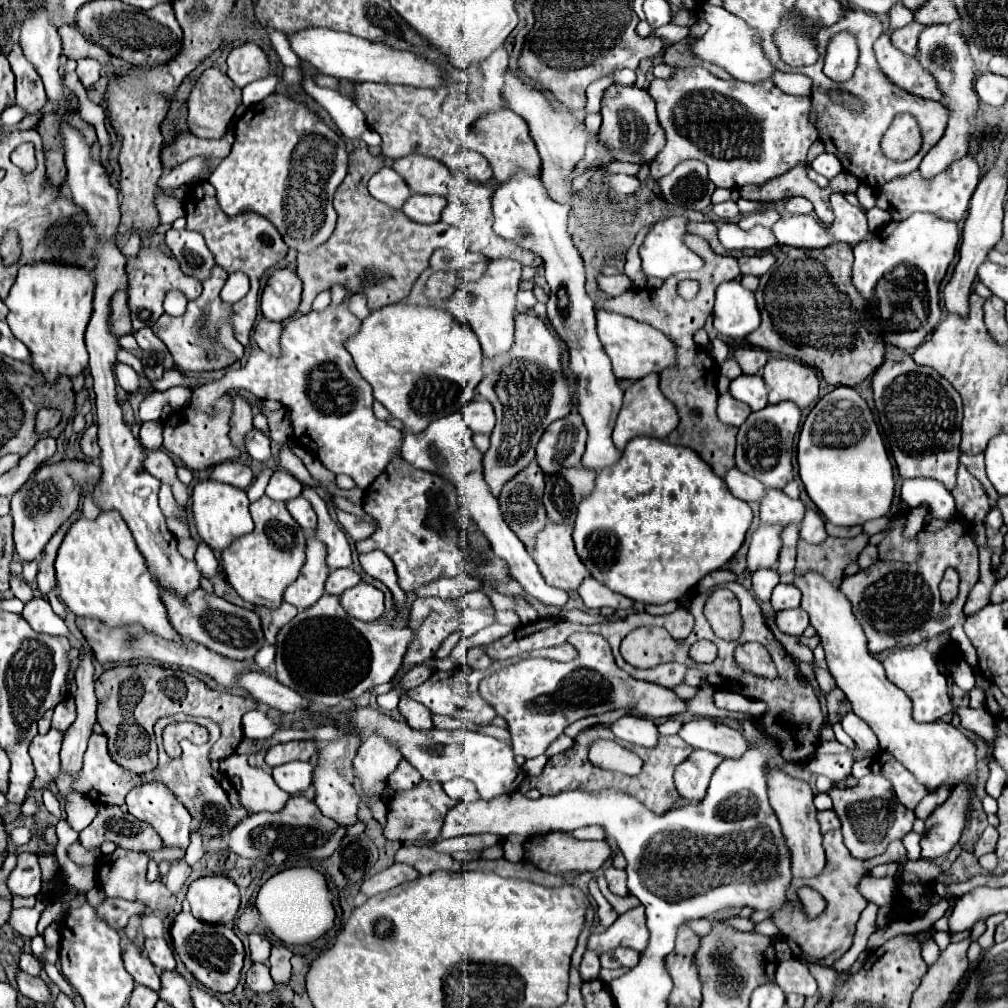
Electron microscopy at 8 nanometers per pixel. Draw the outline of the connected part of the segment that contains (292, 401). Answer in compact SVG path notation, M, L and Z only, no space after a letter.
M344 298L338 306L328 306L324 312L312 310L306 316L290 318L284 324L280 336L280 356L268 356L268 352L262 352L258 346L252 346L248 362L240 370L226 374L228 384L224 392L244 388L252 392L258 400L278 400L284 408L290 410L294 438L314 450L324 468L334 474L348 474L356 482L356 488L366 490L400 450L404 436L388 422L378 420L372 412L372 386L360 376L352 362L352 356L344 348L344 340L356 334L356 328L360 328L360 320L348 310L348 298Z

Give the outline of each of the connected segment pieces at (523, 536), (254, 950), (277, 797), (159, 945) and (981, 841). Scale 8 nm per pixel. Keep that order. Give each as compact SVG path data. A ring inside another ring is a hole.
M532 462L532 464L528 464L528 468L524 468L524 472L518 472L518 476L514 476L514 480L508 480L508 484L504 484L504 488L498 496L498 504L502 510L504 522L524 542L528 552L534 546L536 532L540 532L548 522L548 516L546 516L546 510L542 504L542 492L544 492L544 472L536 462Z
M250 934L250 956L254 962L262 962L268 964L268 956L270 956L270 940L262 934Z
M232 754L230 763L228 763L228 758L220 761L220 771L225 775L238 775L242 780L240 802L250 812L276 812L276 810L280 810L290 796L278 788L272 774L268 774L262 768L248 766L249 756L250 754L244 756Z
M146 938L144 950L146 950L150 962L156 966L158 972L174 970L174 968L176 968L174 954L172 954L172 950L170 950L170 946L166 944L164 938Z
M988 826L988 828L982 832L982 836L976 840L976 844L974 844L974 856L980 858L980 856L984 856L984 854L988 854L988 852L994 852L996 840L998 840L996 828L994 828L994 826Z

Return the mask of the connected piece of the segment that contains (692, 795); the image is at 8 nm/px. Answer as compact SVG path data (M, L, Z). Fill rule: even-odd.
M694 750L684 764L676 766L674 782L680 798L688 802L700 802L706 796L706 788L712 772L724 758L706 750Z

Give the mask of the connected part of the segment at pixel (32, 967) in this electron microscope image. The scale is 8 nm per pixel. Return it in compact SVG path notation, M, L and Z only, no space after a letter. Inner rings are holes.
M22 952L22 956L20 956L20 968L24 968L24 972L28 972L32 976L40 976L42 962L32 952Z

